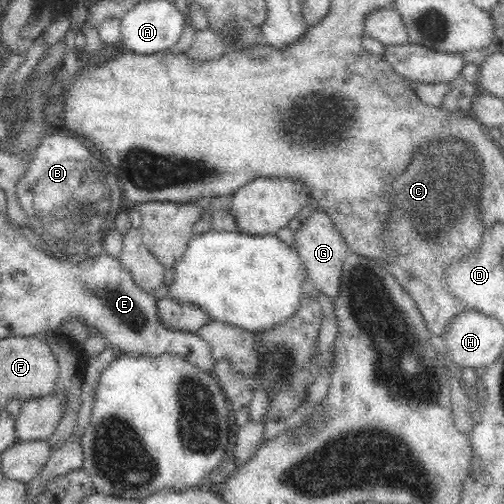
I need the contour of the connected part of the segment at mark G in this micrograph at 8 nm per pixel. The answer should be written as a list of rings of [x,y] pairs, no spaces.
[[[317,207],[312,208],[310,213],[308,218],[301,224],[301,227],[294,233],[292,246],[296,249],[298,257],[302,259],[307,280],[314,284],[315,290],[319,290],[330,302],[334,303],[338,292],[340,292],[342,266],[351,252],[341,233],[331,221],[331,217]]]

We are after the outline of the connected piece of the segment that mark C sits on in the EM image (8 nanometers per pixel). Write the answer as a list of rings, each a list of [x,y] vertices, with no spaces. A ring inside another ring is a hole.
[[[440,139],[422,145],[413,154],[410,166],[404,174],[398,174],[390,188],[385,190],[389,194],[389,217],[381,228],[381,240],[387,250],[393,250],[393,261],[384,264],[385,269],[398,281],[408,296],[414,299],[419,313],[431,334],[442,336],[445,326],[459,313],[464,311],[461,300],[454,298],[445,285],[445,270],[462,257],[469,255],[478,248],[482,235],[485,233],[482,217],[478,212],[478,200],[482,190],[482,170],[480,161],[476,159],[474,147],[460,141],[460,139]]]

